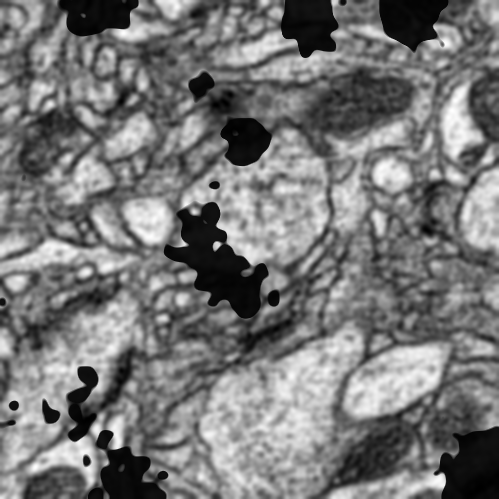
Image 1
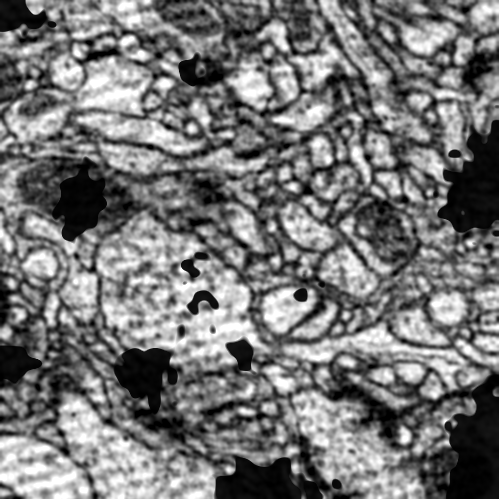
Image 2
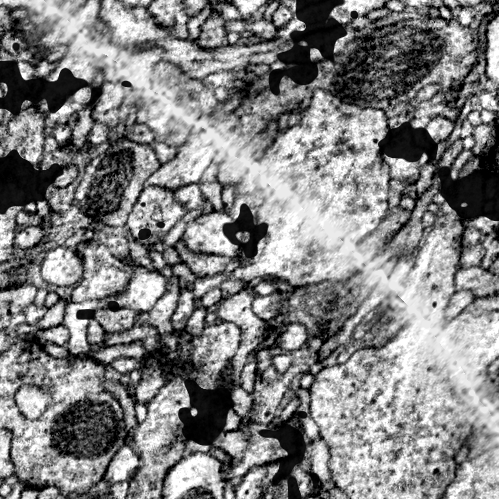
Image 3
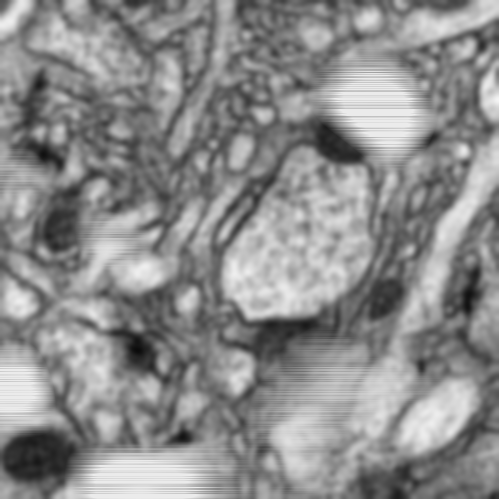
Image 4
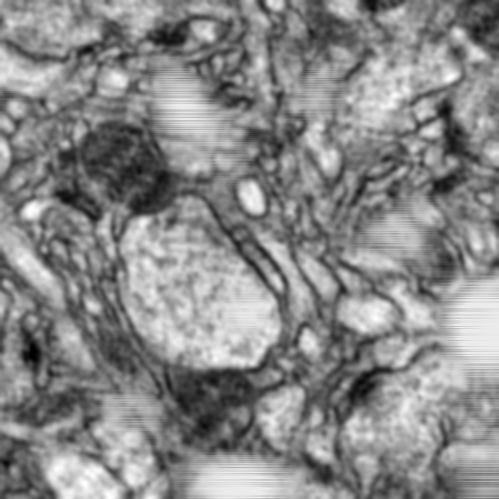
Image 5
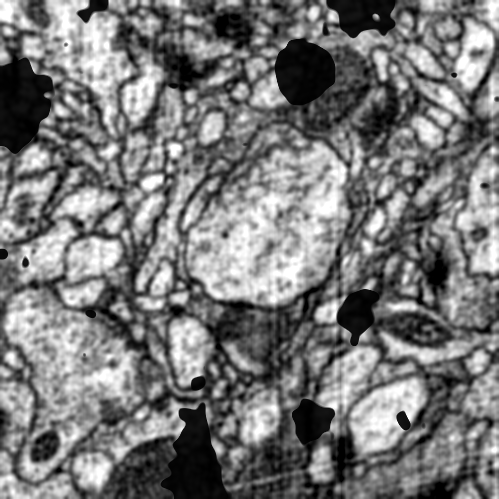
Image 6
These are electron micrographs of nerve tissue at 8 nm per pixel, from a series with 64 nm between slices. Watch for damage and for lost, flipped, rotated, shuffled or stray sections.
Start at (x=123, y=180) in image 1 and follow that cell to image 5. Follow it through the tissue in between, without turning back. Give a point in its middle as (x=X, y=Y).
(x=352, y=282)

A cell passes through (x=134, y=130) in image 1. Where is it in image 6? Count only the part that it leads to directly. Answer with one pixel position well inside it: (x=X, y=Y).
(x=90, y=204)

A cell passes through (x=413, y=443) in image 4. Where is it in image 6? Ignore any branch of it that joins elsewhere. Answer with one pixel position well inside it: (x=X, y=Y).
(x=376, y=425)

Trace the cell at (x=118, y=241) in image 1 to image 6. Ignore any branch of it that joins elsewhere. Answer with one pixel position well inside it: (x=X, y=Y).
(x=163, y=283)

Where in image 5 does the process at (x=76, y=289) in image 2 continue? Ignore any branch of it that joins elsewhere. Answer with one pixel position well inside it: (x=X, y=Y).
(x=103, y=225)

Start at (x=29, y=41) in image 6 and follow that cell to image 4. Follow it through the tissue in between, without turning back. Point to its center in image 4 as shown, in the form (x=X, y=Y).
(x=71, y=81)

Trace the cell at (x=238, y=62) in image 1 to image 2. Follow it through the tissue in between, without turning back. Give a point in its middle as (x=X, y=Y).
(x=122, y=129)

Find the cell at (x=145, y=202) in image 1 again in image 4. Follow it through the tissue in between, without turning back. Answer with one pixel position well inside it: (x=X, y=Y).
(x=139, y=272)

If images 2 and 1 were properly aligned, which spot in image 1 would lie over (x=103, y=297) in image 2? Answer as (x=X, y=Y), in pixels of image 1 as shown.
(x=326, y=207)

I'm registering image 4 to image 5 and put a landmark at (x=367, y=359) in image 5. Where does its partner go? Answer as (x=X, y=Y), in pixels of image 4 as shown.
(x=136, y=321)

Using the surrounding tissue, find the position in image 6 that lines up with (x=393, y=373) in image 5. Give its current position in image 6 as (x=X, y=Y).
(x=78, y=311)

